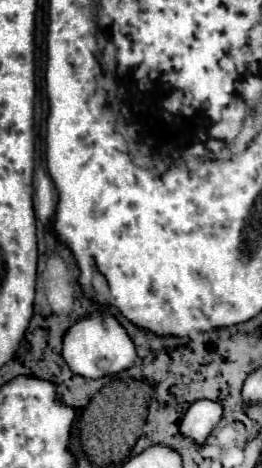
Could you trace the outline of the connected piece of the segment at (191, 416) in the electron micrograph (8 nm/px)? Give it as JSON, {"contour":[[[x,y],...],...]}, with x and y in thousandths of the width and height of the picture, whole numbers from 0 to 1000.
{"contour":[[[756,855],[710,876],[679,919],[725,944],[771,953],[802,932],[802,923],[817,919],[817,910],[840,902],[840,893],[847,893],[847,868],[832,859]]]}

